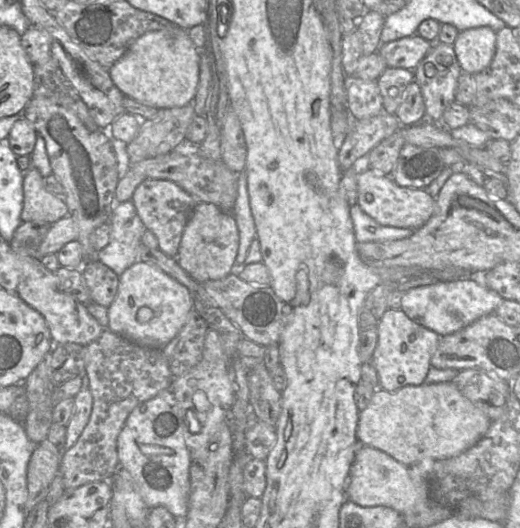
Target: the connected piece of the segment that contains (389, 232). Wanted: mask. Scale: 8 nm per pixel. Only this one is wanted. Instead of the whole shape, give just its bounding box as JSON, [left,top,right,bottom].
[350,203,415,243]

